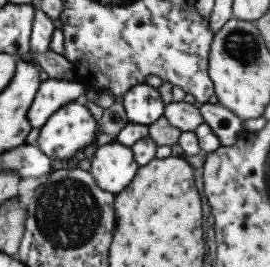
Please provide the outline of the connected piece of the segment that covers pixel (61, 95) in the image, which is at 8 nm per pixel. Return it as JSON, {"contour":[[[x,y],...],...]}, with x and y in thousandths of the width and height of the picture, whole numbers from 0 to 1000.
{"contour":[[[181,288],[148,322],[148,345],[107,412],[119,472],[156,479],[207,416],[252,386],[296,378],[319,341],[322,326],[293,303],[256,307]]]}

